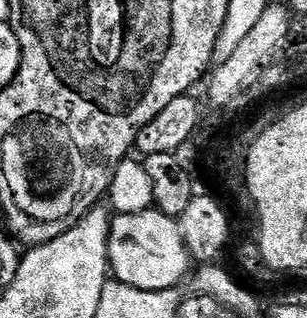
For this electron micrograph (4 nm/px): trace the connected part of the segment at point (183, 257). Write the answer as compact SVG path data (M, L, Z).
M154 207L141 213L121 213L113 216L112 229L108 233L108 263L115 280L123 285L146 291L177 288L181 284L179 281L184 276L189 276L188 265L190 266L188 249L184 246L177 218L162 215Z

